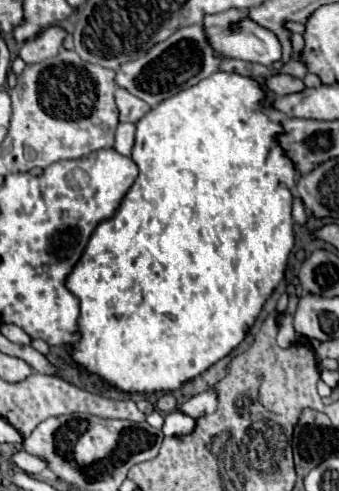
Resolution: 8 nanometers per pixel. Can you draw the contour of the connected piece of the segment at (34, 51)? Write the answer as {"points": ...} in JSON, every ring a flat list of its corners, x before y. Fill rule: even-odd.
{"points":[[50,25,48,29,40,31,34,39,28,39,20,47,20,57,26,63,38,63,48,57,54,57,58,55,64,37,66,37,66,31,60,25]]}

